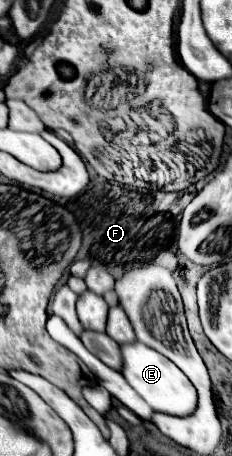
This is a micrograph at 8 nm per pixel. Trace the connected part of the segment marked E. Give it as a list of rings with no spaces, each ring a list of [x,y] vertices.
[[[131,342],[131,344],[121,344],[121,358],[123,358],[123,368],[121,374],[129,382],[129,386],[155,410],[163,414],[173,414],[173,416],[187,416],[193,412],[197,398],[195,398],[195,388],[189,384],[185,374],[163,354],[155,352],[153,348],[141,344],[141,342]]]

